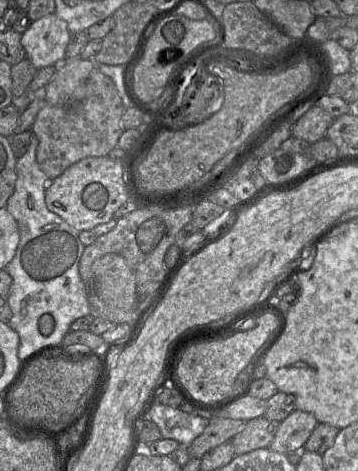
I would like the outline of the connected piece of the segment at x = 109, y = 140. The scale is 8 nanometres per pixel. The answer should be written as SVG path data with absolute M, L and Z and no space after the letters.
M98 68L90 72L86 95L81 101L64 105L42 104L30 129L38 139L36 160L40 169L53 180L83 158L107 156L124 131L121 128L124 110L115 83Z

